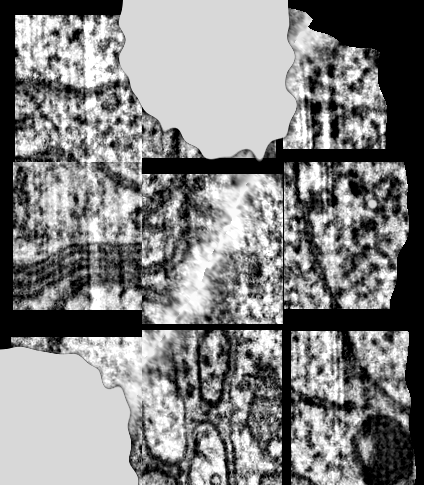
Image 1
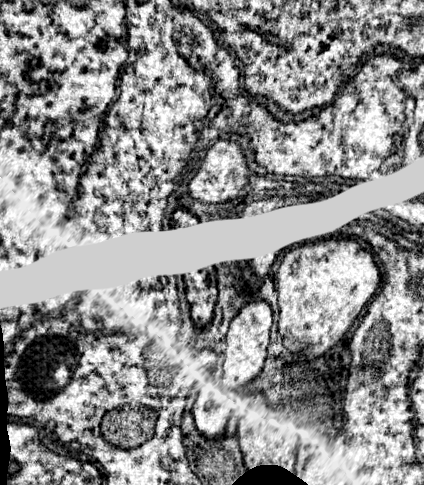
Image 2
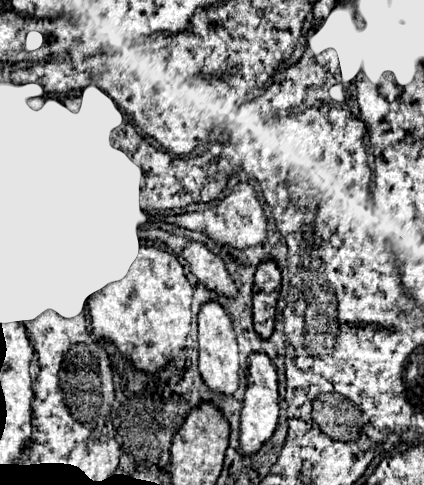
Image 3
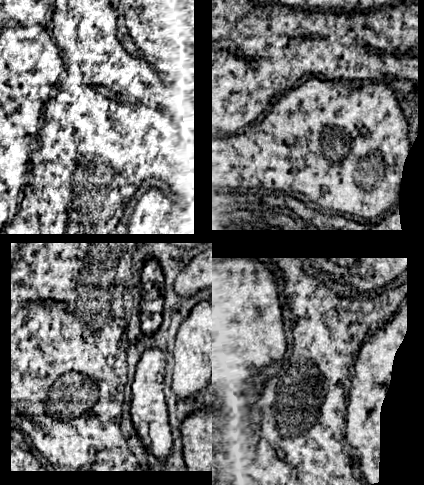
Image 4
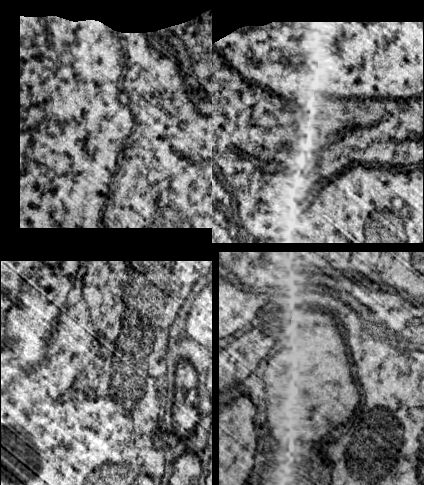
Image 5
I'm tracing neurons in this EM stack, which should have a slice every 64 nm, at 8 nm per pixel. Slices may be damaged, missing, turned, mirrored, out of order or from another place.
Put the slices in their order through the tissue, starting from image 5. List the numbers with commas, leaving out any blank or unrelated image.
5, 4, 3, 1, 2

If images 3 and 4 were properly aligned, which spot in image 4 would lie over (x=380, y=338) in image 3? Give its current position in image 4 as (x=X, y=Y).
(x=32, y=317)

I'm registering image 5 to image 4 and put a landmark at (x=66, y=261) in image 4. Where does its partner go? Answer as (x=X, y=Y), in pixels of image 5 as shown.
(x=97, y=357)

